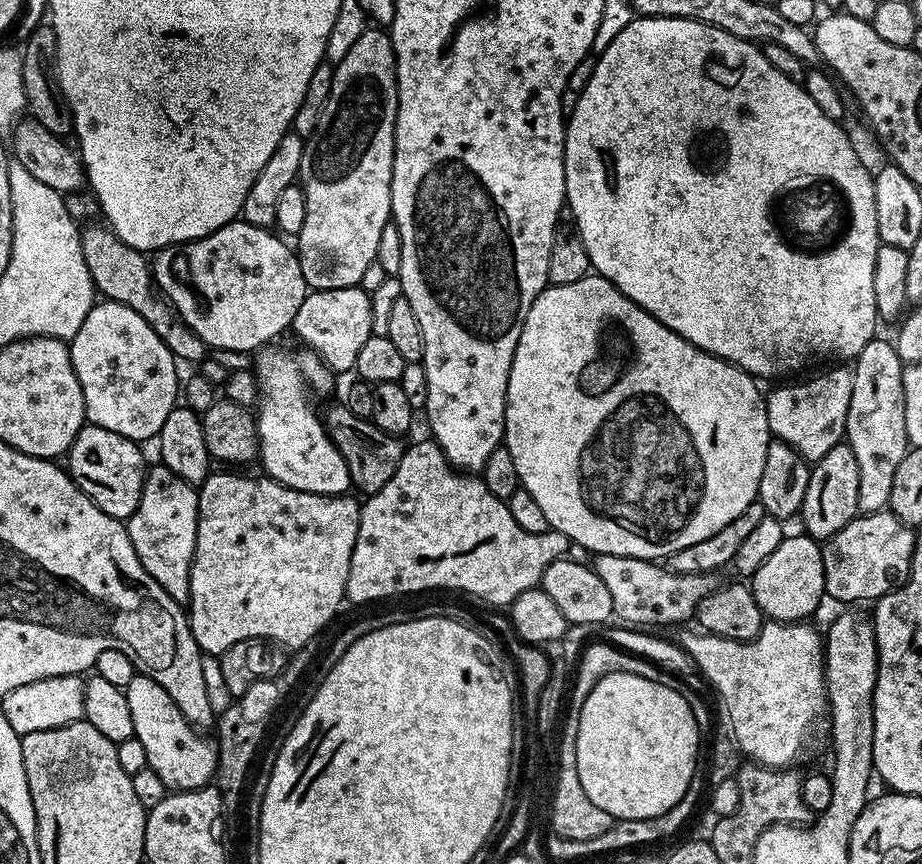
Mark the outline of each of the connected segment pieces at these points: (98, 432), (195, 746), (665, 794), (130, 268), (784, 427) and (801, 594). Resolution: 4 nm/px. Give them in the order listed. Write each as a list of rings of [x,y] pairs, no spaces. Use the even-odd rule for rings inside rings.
[[[85,423],[66,453],[66,471],[104,513],[126,522],[134,514],[144,489],[146,463],[140,448],[137,441],[122,438],[122,434],[114,434],[114,430],[102,430],[102,426]]]
[[[138,674],[132,679],[130,686],[124,689],[124,693],[126,702],[130,702],[130,718],[134,718],[134,739],[142,742],[142,747],[146,750],[148,767],[154,770],[154,774],[158,774],[158,778],[162,778],[162,782],[166,782],[166,786],[172,792],[189,792],[195,788],[205,787],[216,774],[215,743],[209,737],[207,740],[204,737],[207,735],[192,727],[190,721],[182,714],[182,710],[178,710],[174,698],[170,698],[170,694],[166,694],[166,690],[162,690],[162,686],[158,686],[158,682],[154,682],[149,676]]]
[[[606,674],[590,690],[578,718],[578,782],[582,782],[582,790],[600,808],[608,808],[616,816],[658,818],[681,802],[691,780],[698,774],[696,755],[700,752],[700,732],[702,726],[694,722],[694,710],[682,698],[679,687],[662,686],[662,682],[650,682],[650,678],[638,678],[638,674]]]
[[[100,224],[94,225],[93,228],[85,227],[80,233],[82,258],[86,258],[86,270],[90,270],[93,288],[103,299],[113,300],[122,306],[130,306],[130,310],[142,314],[142,318],[146,318],[150,327],[160,335],[162,342],[172,351],[177,361],[204,360],[206,345],[202,342],[202,338],[198,338],[198,334],[194,334],[194,330],[188,328],[167,299],[156,300],[157,289],[154,287],[154,272],[150,267],[149,257],[126,246],[126,242],[122,242],[122,238],[113,234],[111,228]]]
[[[829,368],[832,368],[829,372],[820,372],[797,384],[777,383],[780,385],[772,393],[769,391],[764,401],[769,433],[792,447],[807,462],[821,460],[829,450],[834,450],[834,446],[845,439],[844,427],[852,393],[852,368]]]
[[[807,534],[799,535],[785,535],[784,541],[778,546],[778,550],[774,550],[774,554],[770,554],[770,558],[766,558],[766,562],[762,562],[762,566],[758,566],[756,573],[750,577],[754,602],[758,602],[758,606],[763,610],[765,617],[772,622],[794,624],[807,621],[812,618],[808,616],[815,614],[820,599],[825,599],[826,596],[824,567],[822,566],[822,554],[820,553],[821,545]]]

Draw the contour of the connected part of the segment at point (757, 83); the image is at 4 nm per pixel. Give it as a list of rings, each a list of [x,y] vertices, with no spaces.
[[[640,16],[640,17],[639,17],[639,18],[634,18],[634,19],[633,19],[633,20],[631,20],[631,21],[630,21],[630,23],[629,23],[629,24],[627,24],[627,26],[625,26],[625,27],[624,27],[624,29],[623,29],[623,30],[622,30],[622,34],[618,34],[618,38],[614,38],[614,42],[610,42],[610,46],[606,46],[606,50],[605,50],[605,51],[604,51],[604,52],[601,52],[601,53],[599,53],[599,55],[597,55],[597,56],[596,56],[596,57],[595,57],[595,59],[596,59],[596,65],[595,65],[595,66],[594,66],[594,72],[593,72],[593,74],[591,74],[591,76],[590,76],[590,80],[589,80],[589,81],[588,81],[588,82],[586,82],[586,86],[585,86],[585,89],[584,89],[584,90],[582,90],[582,92],[581,92],[581,94],[580,94],[580,97],[579,97],[579,98],[578,98],[578,102],[577,102],[577,105],[576,105],[576,106],[574,106],[574,112],[573,112],[573,114],[572,114],[572,116],[570,116],[570,117],[567,117],[567,120],[566,120],[566,127],[565,127],[565,130],[564,130],[564,169],[565,169],[565,170],[566,170],[566,190],[565,190],[565,191],[564,191],[564,199],[565,199],[565,201],[566,201],[566,206],[567,206],[567,207],[568,207],[568,208],[569,208],[569,209],[570,209],[570,210],[571,210],[571,212],[572,212],[572,217],[574,217],[574,219],[575,219],[575,220],[576,220],[576,229],[577,229],[577,230],[578,230],[578,234],[579,234],[579,235],[580,235],[580,237],[581,237],[581,238],[582,238],[582,242],[583,242],[583,243],[584,243],[584,245],[585,245],[585,246],[586,246],[586,254],[590,254],[590,262],[591,262],[591,263],[592,263],[592,266],[593,266],[593,269],[594,269],[594,272],[595,272],[595,275],[597,275],[597,276],[604,276],[604,277],[605,277],[605,278],[606,278],[606,279],[608,279],[608,281],[610,281],[610,282],[611,282],[611,283],[612,283],[612,284],[613,284],[613,285],[614,285],[614,287],[615,287],[615,288],[617,288],[617,289],[618,289],[618,290],[622,290],[622,294],[626,294],[626,298],[630,298],[630,302],[634,302],[634,303],[635,303],[635,304],[637,304],[637,305],[638,305],[638,306],[642,306],[642,310],[646,310],[646,311],[647,311],[647,312],[649,312],[649,314],[650,314],[650,315],[652,315],[652,316],[653,316],[653,317],[654,317],[654,318],[658,318],[658,322],[662,322],[662,326],[666,326],[666,327],[667,327],[667,328],[669,328],[669,329],[670,329],[670,330],[674,330],[674,334],[678,334],[678,335],[679,335],[679,336],[681,336],[681,337],[682,337],[682,338],[686,338],[686,342],[690,342],[690,343],[691,343],[691,344],[693,344],[693,345],[694,345],[694,346],[698,346],[698,347],[699,347],[699,348],[701,348],[701,349],[702,349],[702,351],[704,351],[704,352],[709,352],[709,353],[710,353],[710,355],[711,355],[711,356],[718,356],[718,357],[720,357],[720,359],[722,359],[722,360],[728,360],[728,361],[729,361],[729,362],[731,362],[731,363],[732,363],[732,364],[734,364],[734,365],[736,365],[736,367],[738,367],[738,368],[740,368],[740,369],[741,369],[741,370],[743,370],[743,372],[746,372],[746,373],[748,373],[748,375],[749,375],[749,376],[751,376],[751,377],[753,377],[753,378],[761,378],[761,377],[760,377],[760,376],[780,376],[780,377],[776,377],[776,378],[784,378],[784,377],[787,377],[787,376],[784,376],[784,375],[786,375],[786,374],[787,374],[787,372],[796,372],[796,371],[798,371],[798,370],[799,370],[799,368],[804,368],[804,367],[806,367],[806,366],[807,366],[807,364],[808,364],[808,363],[810,363],[810,362],[811,362],[811,360],[832,360],[832,361],[828,361],[828,362],[852,362],[852,361],[855,361],[855,358],[856,358],[856,356],[857,356],[857,355],[858,355],[858,353],[859,353],[859,352],[861,352],[861,350],[863,350],[863,348],[864,348],[864,347],[865,347],[865,346],[866,346],[866,345],[867,345],[867,344],[869,344],[869,343],[870,343],[870,342],[871,342],[871,340],[873,340],[873,339],[874,339],[874,337],[875,337],[875,336],[876,336],[876,335],[877,335],[877,332],[876,332],[876,324],[877,324],[877,325],[878,325],[878,317],[877,317],[877,315],[876,315],[876,307],[875,307],[875,306],[874,306],[874,261],[875,261],[875,260],[876,260],[876,252],[877,252],[877,251],[878,251],[878,250],[879,250],[879,248],[880,248],[880,246],[881,246],[881,242],[880,242],[880,239],[879,239],[879,238],[878,238],[878,222],[877,222],[877,221],[876,221],[876,219],[875,219],[875,218],[874,218],[874,176],[873,176],[873,173],[872,173],[872,172],[871,172],[871,171],[870,171],[870,168],[869,168],[869,172],[868,172],[868,168],[867,168],[867,166],[866,166],[866,165],[864,165],[864,164],[863,164],[863,162],[862,162],[862,161],[860,161],[860,156],[859,156],[859,154],[858,154],[858,153],[856,153],[856,148],[855,148],[855,146],[854,146],[854,145],[852,145],[852,140],[851,140],[851,138],[850,138],[850,137],[848,137],[848,136],[847,136],[847,134],[846,134],[846,133],[844,133],[844,132],[840,132],[840,127],[841,127],[841,125],[840,125],[840,124],[839,124],[839,123],[837,123],[837,121],[835,121],[835,120],[831,120],[831,119],[830,119],[830,118],[829,118],[829,117],[828,117],[828,116],[827,116],[827,115],[826,115],[826,114],[822,114],[822,109],[821,109],[821,108],[820,108],[820,107],[819,107],[819,106],[818,106],[818,102],[814,102],[814,98],[810,98],[810,94],[806,94],[806,90],[805,90],[805,89],[804,89],[804,85],[803,85],[803,83],[800,83],[800,82],[797,82],[797,81],[795,81],[795,80],[792,80],[792,79],[790,79],[790,78],[789,78],[789,77],[788,77],[788,76],[787,76],[787,75],[786,75],[786,74],[782,74],[782,70],[774,70],[774,66],[770,66],[770,62],[766,62],[766,58],[765,58],[765,57],[764,57],[764,53],[763,53],[763,51],[761,51],[761,49],[760,49],[760,48],[759,48],[759,47],[757,47],[757,45],[756,45],[756,44],[755,44],[755,43],[753,43],[753,41],[751,41],[751,40],[743,40],[743,39],[742,39],[742,38],[738,38],[738,37],[737,37],[737,36],[735,36],[735,35],[734,35],[734,34],[726,34],[726,30],[722,30],[722,29],[721,29],[721,28],[715,28],[715,27],[714,27],[714,26],[710,26],[710,25],[709,25],[709,24],[703,24],[703,23],[702,23],[702,22],[698,22],[698,21],[697,21],[697,20],[687,20],[687,19],[686,19],[686,18],[666,18],[666,17],[665,17],[665,16]]]

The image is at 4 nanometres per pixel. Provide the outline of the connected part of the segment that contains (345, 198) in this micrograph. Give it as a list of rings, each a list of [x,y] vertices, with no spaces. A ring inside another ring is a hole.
[[[369,26],[361,32],[358,42],[354,42],[350,54],[342,58],[342,62],[335,65],[330,86],[330,98],[318,118],[315,130],[307,137],[302,154],[302,166],[298,183],[306,194],[306,222],[302,222],[302,230],[298,237],[298,255],[305,275],[307,287],[312,290],[321,288],[354,288],[360,283],[366,268],[376,260],[378,254],[378,238],[382,238],[382,230],[390,222],[392,215],[392,163],[396,149],[396,51],[392,45],[391,35],[376,26]]]

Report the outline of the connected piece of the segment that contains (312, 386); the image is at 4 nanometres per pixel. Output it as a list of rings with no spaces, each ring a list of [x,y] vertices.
[[[296,346],[291,352],[288,348],[274,347],[265,347],[254,360],[259,381],[258,411],[255,413],[260,435],[258,464],[265,468],[267,479],[277,480],[283,488],[323,496],[347,493],[353,487],[350,470],[328,436],[315,404],[319,392],[331,390],[334,373],[311,348]]]

